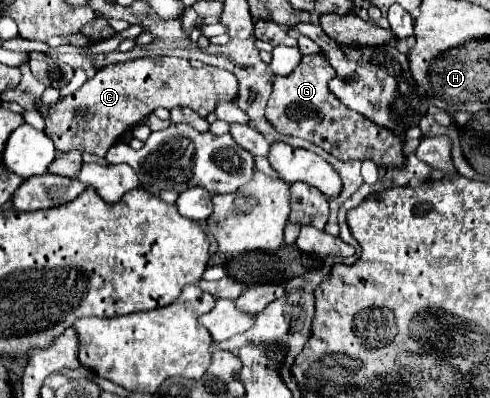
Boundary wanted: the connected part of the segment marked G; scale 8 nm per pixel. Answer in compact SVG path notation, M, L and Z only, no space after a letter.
M323 54L303 56L301 64L291 74L275 76L273 94L265 112L267 120L279 134L311 140L339 160L371 160L377 166L403 168L407 164L403 154L405 138L343 106L339 98L335 98L335 94L327 88L331 78L335 78L335 68Z

